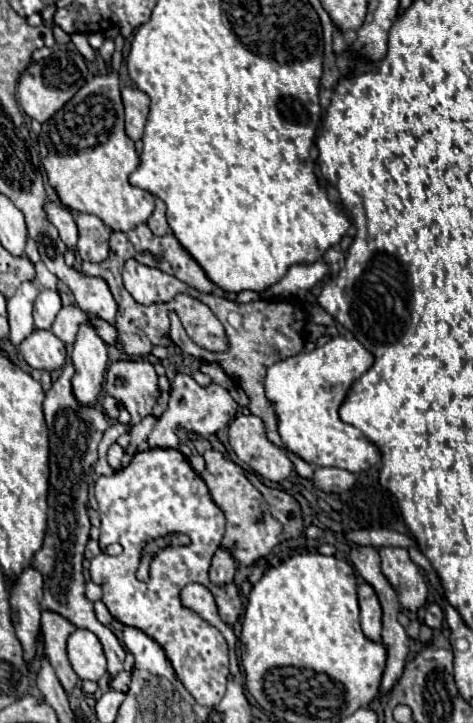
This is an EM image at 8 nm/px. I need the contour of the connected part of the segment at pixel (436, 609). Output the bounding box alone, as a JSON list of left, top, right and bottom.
[423,603,443,631]

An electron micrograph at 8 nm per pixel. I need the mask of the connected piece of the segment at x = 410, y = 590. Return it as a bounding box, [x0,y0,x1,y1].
[381,547,427,611]

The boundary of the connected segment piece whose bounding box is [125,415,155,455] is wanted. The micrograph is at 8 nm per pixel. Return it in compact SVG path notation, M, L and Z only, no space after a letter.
M149 415L149 417L141 419L137 425L133 425L133 429L131 429L131 439L129 439L129 445L125 447L125 453L129 453L129 455L135 455L135 453L137 453L137 447L139 447L139 445L147 439L147 435L151 433L153 423L155 423L155 417Z

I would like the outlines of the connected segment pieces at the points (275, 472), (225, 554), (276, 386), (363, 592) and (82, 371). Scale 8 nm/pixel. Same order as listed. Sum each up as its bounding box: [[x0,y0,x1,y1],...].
[[229,415,293,481],[209,549,237,585],[265,337,381,473],[359,583,381,641],[71,321,107,405]]

